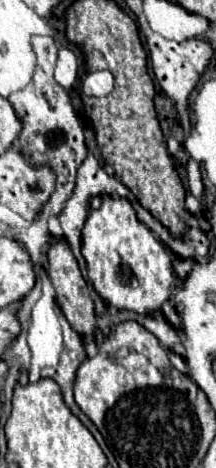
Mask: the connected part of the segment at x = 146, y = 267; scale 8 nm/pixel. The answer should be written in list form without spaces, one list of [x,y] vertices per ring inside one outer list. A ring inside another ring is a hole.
[[[103,196],[97,210],[91,210],[81,240],[81,254],[87,262],[87,274],[97,294],[121,310],[133,310],[137,314],[161,312],[163,302],[173,292],[173,268],[167,248],[161,240],[139,222],[133,206],[127,198]]]

